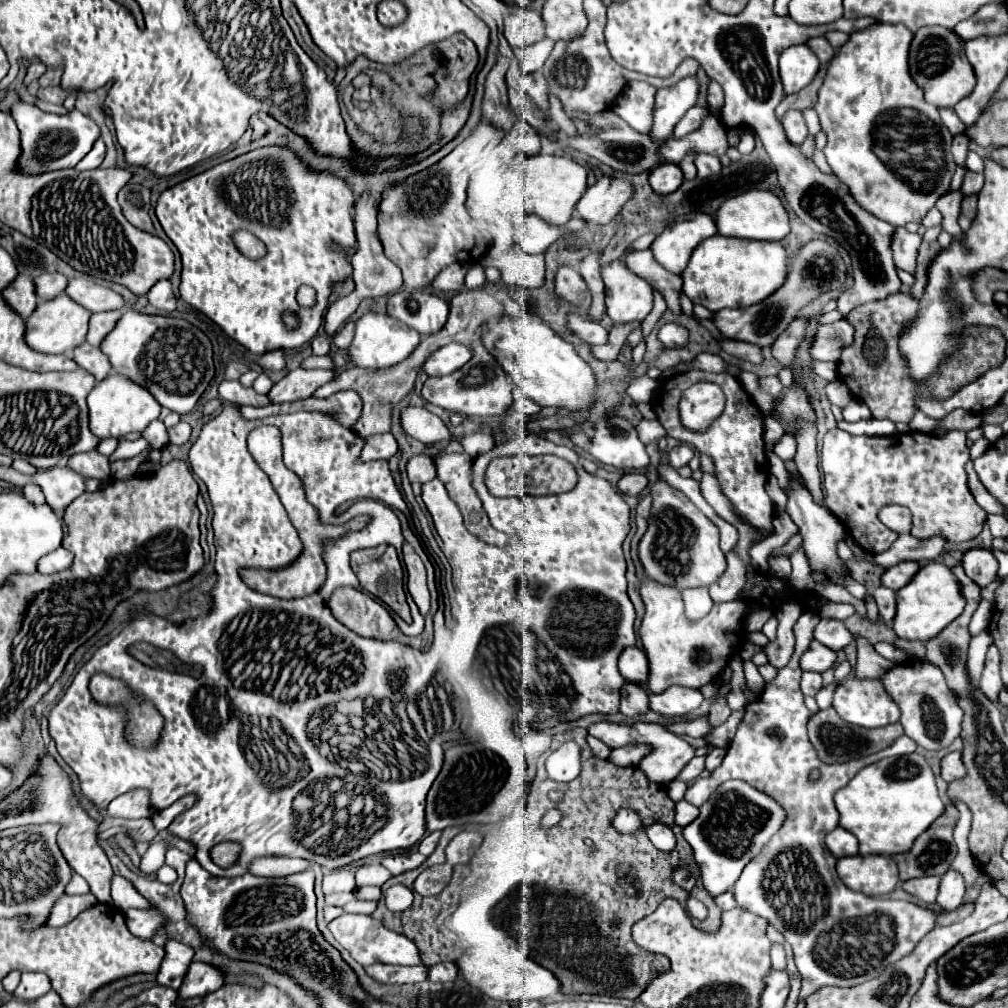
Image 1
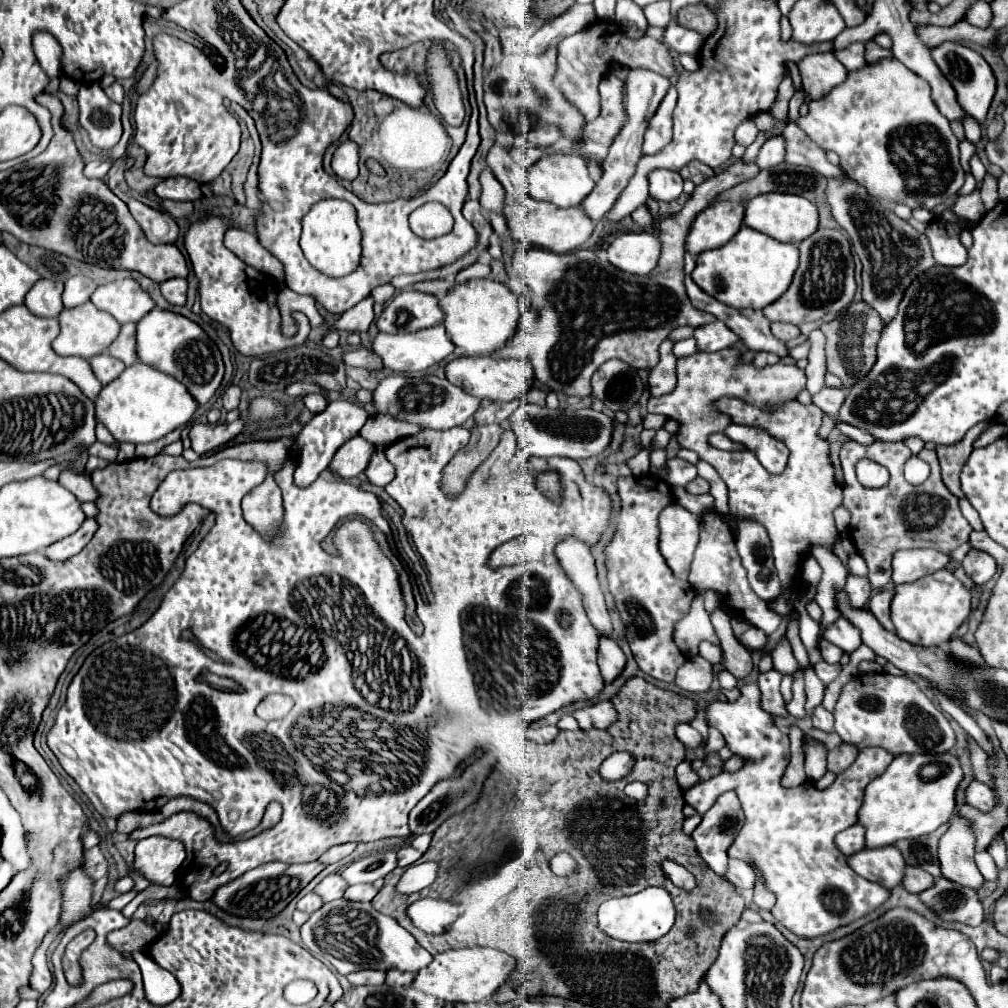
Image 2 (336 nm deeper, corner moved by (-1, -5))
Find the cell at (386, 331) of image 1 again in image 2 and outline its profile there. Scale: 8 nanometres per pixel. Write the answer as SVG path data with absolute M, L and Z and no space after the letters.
M439 324L435 328L419 330L415 334L383 334L383 332L379 332L373 342L373 352L377 352L383 358L385 368L389 368L393 372L419 372L433 364L439 364L449 354L453 354L455 344L447 338L445 326Z

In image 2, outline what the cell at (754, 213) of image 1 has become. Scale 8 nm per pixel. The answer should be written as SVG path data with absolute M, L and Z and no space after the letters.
M771 192L771 194L761 194L755 196L753 200L747 202L745 210L745 224L775 238L781 242L791 242L799 244L805 238L809 238L811 232L817 230L819 226L819 212L813 202L809 202L803 196L797 194L781 194L781 192Z

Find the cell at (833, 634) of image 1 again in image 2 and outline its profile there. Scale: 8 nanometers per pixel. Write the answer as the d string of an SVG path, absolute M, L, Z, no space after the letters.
M843 616L825 630L823 638L827 638L829 642L833 642L835 646L839 646L841 650L845 650L847 654L861 646L861 632L847 618L843 618Z

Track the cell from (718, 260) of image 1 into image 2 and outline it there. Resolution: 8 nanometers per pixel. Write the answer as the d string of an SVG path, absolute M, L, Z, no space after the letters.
M743 226L727 244L705 250L697 256L697 266L691 272L695 284L719 302L733 308L765 308L775 302L791 284L799 266L799 248L795 244L779 242Z

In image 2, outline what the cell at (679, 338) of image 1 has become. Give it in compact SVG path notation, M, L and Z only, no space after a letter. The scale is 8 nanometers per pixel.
M715 320L711 324L695 328L695 340L697 340L699 350L717 352L723 348L731 348L739 340L739 336L727 326L723 326L723 322Z

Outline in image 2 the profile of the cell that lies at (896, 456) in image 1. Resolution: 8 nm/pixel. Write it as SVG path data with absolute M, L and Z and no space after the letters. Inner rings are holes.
M847 440L841 446L841 468L845 474L843 506L847 506L851 512L849 534L857 552L869 566L867 578L873 590L881 590L891 584L891 558L897 550L933 548L943 554L951 554L957 546L967 542L967 534L971 534L973 530L961 516L957 498L947 490L947 486L943 486L937 454L923 448L917 456L931 466L931 476L921 486L913 486L903 478L903 464L907 462L907 458L911 458L911 450L903 442L873 442L865 446L855 440ZM861 458L869 458L885 466L891 474L889 484L877 490L861 486L855 478L855 462L859 462Z

